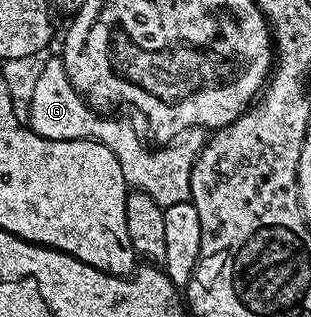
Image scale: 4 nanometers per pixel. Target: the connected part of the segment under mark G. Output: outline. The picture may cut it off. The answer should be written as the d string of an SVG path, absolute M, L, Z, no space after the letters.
M59 57L52 58L41 68L40 75L37 76L36 83L32 86L32 99L28 102L26 122L34 133L51 142L101 142L106 144L106 148L110 148L110 152L114 152L114 156L118 156L118 164L122 164L122 176L128 181L129 187L133 191L150 196L159 206L182 204L191 199L192 169L196 164L200 149L205 143L203 137L199 138L199 133L192 132L175 144L168 144L163 148L153 148L147 141L144 143L140 139L139 132L130 123L123 122L120 118L99 118L87 105L91 106L84 95L76 91L74 84L70 84L63 61Z

